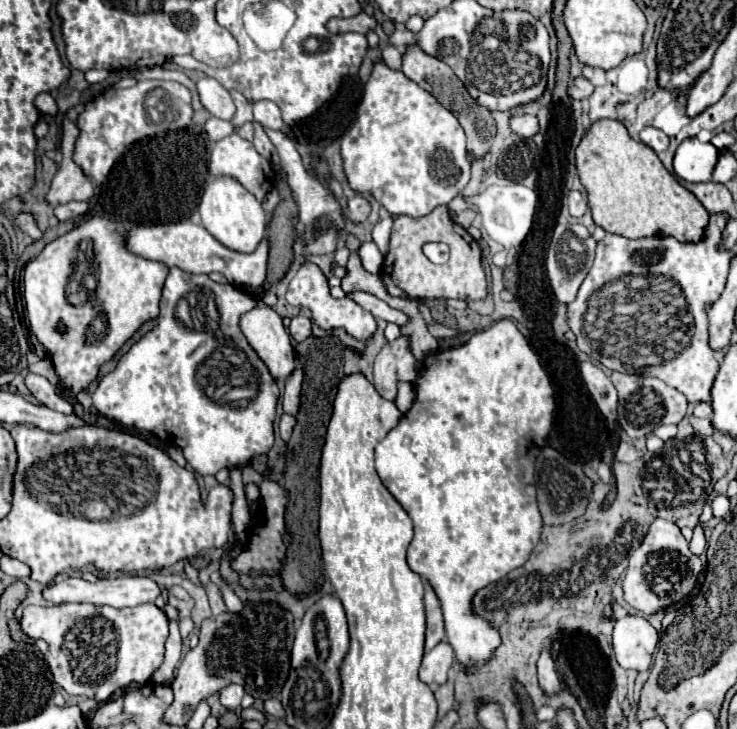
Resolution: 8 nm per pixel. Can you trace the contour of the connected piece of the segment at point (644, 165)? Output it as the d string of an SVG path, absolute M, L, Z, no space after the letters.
M602 119L590 127L590 131L586 133L586 137L576 149L576 167L578 167L580 181L588 193L588 205L592 209L594 223L600 225L604 231L628 239L642 239L642 237L656 237L656 235L662 237L670 235L676 237L676 241L688 241L688 243L696 243L704 239L710 213L704 209L704 205L700 205L700 201L696 201L696 197L692 197L692 193L688 193L688 189L684 189L676 181L676 177L670 171L666 171L658 155L648 145L630 139L626 127L620 121Z

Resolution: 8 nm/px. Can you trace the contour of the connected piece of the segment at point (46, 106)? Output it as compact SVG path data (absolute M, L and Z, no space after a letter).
M40 93L38 97L36 97L36 108L41 110L43 113L55 115L58 113L58 105L56 105L56 101L52 99L52 95L48 95L48 93Z

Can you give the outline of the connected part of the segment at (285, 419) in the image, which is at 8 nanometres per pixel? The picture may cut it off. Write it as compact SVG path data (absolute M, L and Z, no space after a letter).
M282 415L282 419L280 419L280 435L282 435L284 441L290 439L292 429L294 429L294 423L296 423L296 419L292 415Z

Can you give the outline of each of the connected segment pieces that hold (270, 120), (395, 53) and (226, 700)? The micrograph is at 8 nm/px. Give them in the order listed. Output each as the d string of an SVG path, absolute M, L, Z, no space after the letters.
M256 101L254 103L254 121L270 127L270 129L282 129L282 115L280 115L280 107L272 101Z
M388 45L388 47L382 51L382 59L384 59L384 63L386 63L390 69L400 69L400 65L402 65L402 53L400 53L394 45Z
M228 685L220 691L220 703L226 709L236 709L242 701L242 695L244 695L244 689L240 685Z

